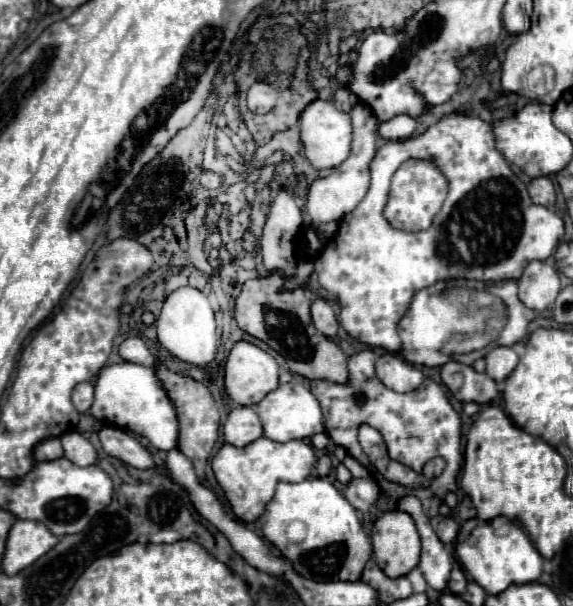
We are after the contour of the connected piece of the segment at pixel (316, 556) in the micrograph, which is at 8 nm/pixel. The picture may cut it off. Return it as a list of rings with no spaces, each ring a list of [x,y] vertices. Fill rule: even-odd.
[[[309,477],[301,483],[279,483],[273,499],[265,507],[265,513],[259,517],[259,523],[261,523],[263,537],[269,543],[273,543],[285,559],[293,563],[297,573],[315,581],[359,581],[365,563],[373,555],[371,537],[359,523],[355,507],[343,497],[343,493],[335,487],[335,483],[323,477]],[[291,523],[303,523],[305,527],[305,539],[301,539],[299,543],[293,543],[287,535],[287,527]]]

